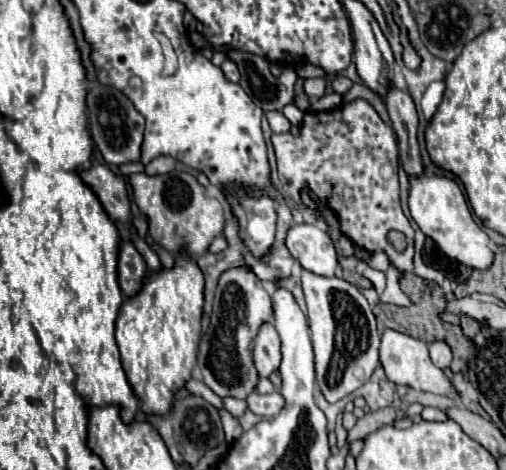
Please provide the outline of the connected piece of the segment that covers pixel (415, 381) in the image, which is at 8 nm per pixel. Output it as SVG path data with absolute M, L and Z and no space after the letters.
M386 328L382 332L382 338L380 338L380 364L382 364L388 380L392 380L394 384L404 384L404 386L410 386L414 390L426 390L426 392L446 394L450 398L456 398L452 382L444 376L442 370L438 370L430 362L428 346L422 340L416 340L412 336L406 336L402 332Z

